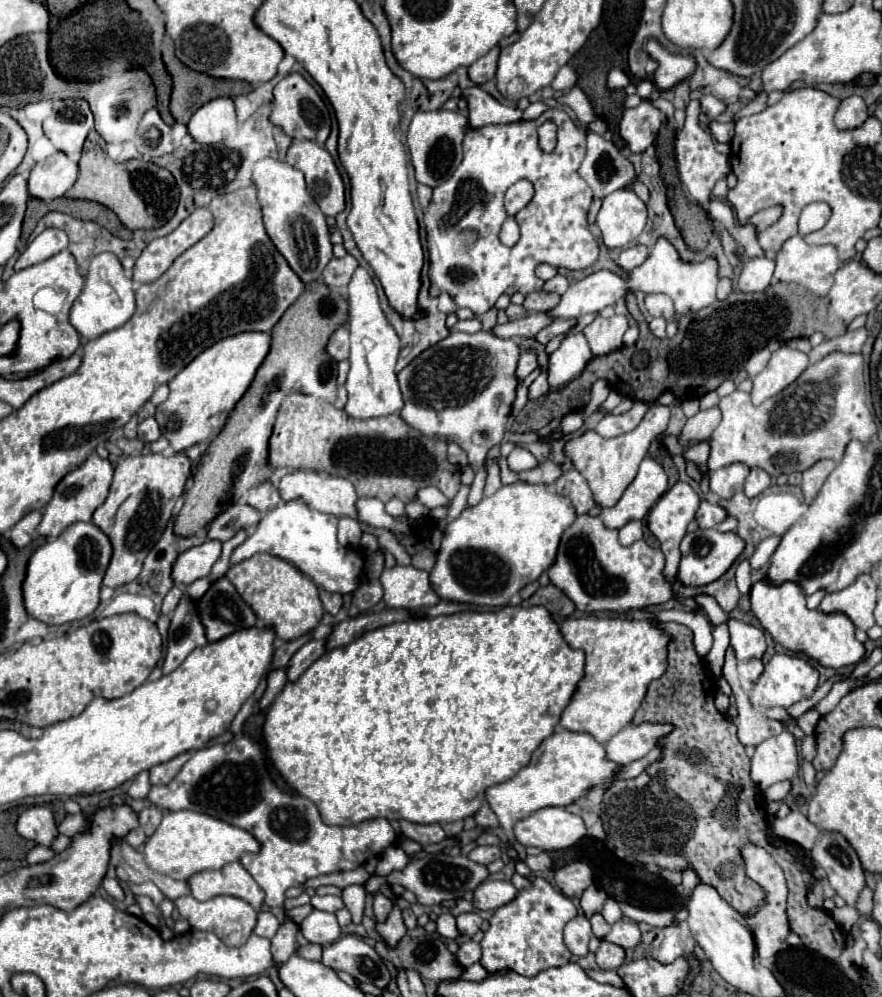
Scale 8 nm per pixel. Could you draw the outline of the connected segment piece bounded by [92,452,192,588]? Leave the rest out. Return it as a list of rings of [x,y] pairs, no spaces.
[[[154,452],[128,456],[116,466],[110,494],[92,516],[92,522],[112,542],[112,560],[104,576],[104,586],[120,588],[136,580],[142,570],[144,558],[166,530],[166,524],[172,516],[172,508],[190,476],[190,468],[192,462],[184,452],[174,456]]]

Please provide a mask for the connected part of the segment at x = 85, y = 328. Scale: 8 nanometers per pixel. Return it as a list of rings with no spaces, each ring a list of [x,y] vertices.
[[[102,252],[102,256],[96,256],[92,260],[92,264],[88,268],[84,290],[72,304],[72,310],[70,310],[72,326],[80,332],[82,338],[94,340],[100,334],[126,324],[130,320],[130,316],[134,314],[134,310],[136,310],[136,298],[134,298],[132,278],[124,276],[124,268],[112,252]]]

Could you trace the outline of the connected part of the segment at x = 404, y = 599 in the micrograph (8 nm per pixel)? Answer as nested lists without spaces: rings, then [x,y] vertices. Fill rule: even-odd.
[[[414,566],[386,568],[380,582],[384,586],[384,602],[390,608],[420,610],[440,602],[440,596],[430,584],[430,574]]]

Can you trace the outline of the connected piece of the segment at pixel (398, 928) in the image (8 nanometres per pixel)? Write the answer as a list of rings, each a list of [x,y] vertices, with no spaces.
[[[398,906],[390,912],[390,916],[386,918],[386,922],[376,922],[376,932],[386,942],[386,946],[396,948],[400,944],[400,940],[406,934],[406,926],[402,922],[402,914],[400,914]]]

